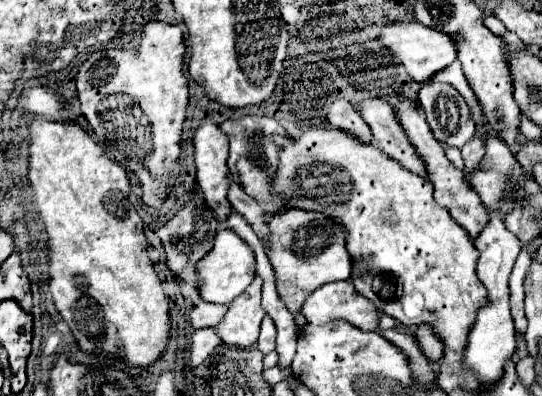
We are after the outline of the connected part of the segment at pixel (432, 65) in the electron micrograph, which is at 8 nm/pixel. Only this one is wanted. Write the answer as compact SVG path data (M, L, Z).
M392 22L380 28L380 34L376 38L384 48L390 50L390 54L404 64L404 68L408 68L408 74L416 80L416 82L424 82L428 80L434 72L438 72L440 68L448 66L450 62L456 60L456 44L450 36L446 36L444 32L432 30L422 26L420 22Z

